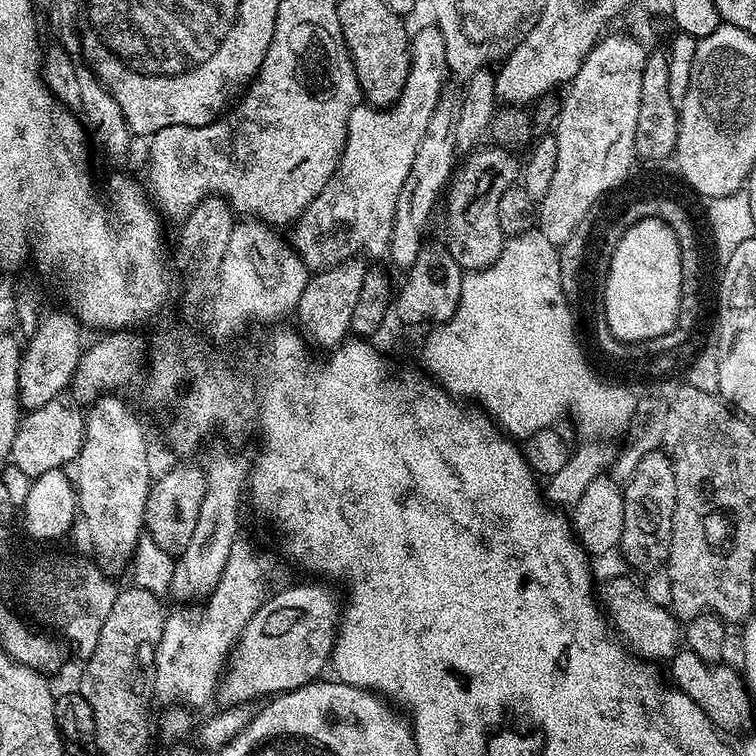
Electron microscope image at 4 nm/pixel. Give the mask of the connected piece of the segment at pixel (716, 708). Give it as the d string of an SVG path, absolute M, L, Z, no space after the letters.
M687 648L671 659L673 683L686 692L704 713L710 717L713 724L721 731L740 730L752 716L752 698L741 673L725 664L712 665L699 659Z

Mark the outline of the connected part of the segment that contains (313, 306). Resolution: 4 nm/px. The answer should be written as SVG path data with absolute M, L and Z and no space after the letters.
M345 260L337 266L321 269L311 277L299 300L296 317L298 316L300 324L299 331L313 345L316 343L328 350L343 343L351 329L355 305L358 303L366 272L365 265Z

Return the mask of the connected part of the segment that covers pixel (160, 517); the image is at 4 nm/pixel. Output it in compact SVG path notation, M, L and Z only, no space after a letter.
M180 464L169 472L164 472L155 477L152 489L148 495L148 505L144 515L144 527L147 535L173 558L180 555L190 546L190 538L193 537L194 526L197 525L199 510L202 508L202 500L206 496L207 478L205 469L187 468Z

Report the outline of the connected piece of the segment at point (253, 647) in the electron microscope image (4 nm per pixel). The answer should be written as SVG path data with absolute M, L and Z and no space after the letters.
M300 584L297 588L284 588L280 593L269 595L264 603L260 605L260 609L256 611L250 618L250 622L246 622L246 626L242 630L240 637L236 639L236 644L232 648L232 654L228 657L226 671L221 679L220 687L217 688L215 699L221 700L221 705L224 706L244 706L249 702L247 700L256 700L259 696L263 698L271 698L279 696L281 692L292 692L296 688L302 687L303 684L313 683L321 675L323 668L327 669L330 664L332 654L332 645L336 642L336 634L340 626L340 618L342 615L342 604L336 596L328 588L323 588L320 584Z

